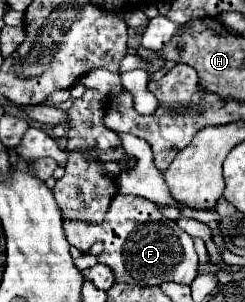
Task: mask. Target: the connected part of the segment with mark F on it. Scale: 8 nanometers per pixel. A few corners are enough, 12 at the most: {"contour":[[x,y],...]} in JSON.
{"contour":[[115,195],[101,223],[63,217],[117,283],[191,285],[193,239],[143,197]]}

